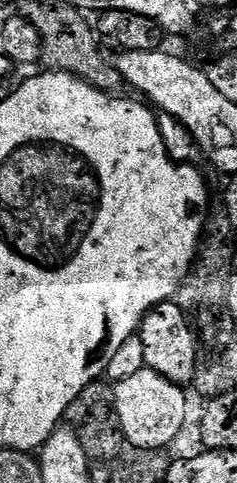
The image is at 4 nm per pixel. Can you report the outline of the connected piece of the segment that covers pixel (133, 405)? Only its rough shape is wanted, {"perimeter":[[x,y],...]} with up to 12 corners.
{"perimeter":[[147,368],[114,386],[129,447],[167,448],[186,419],[185,387]]}

